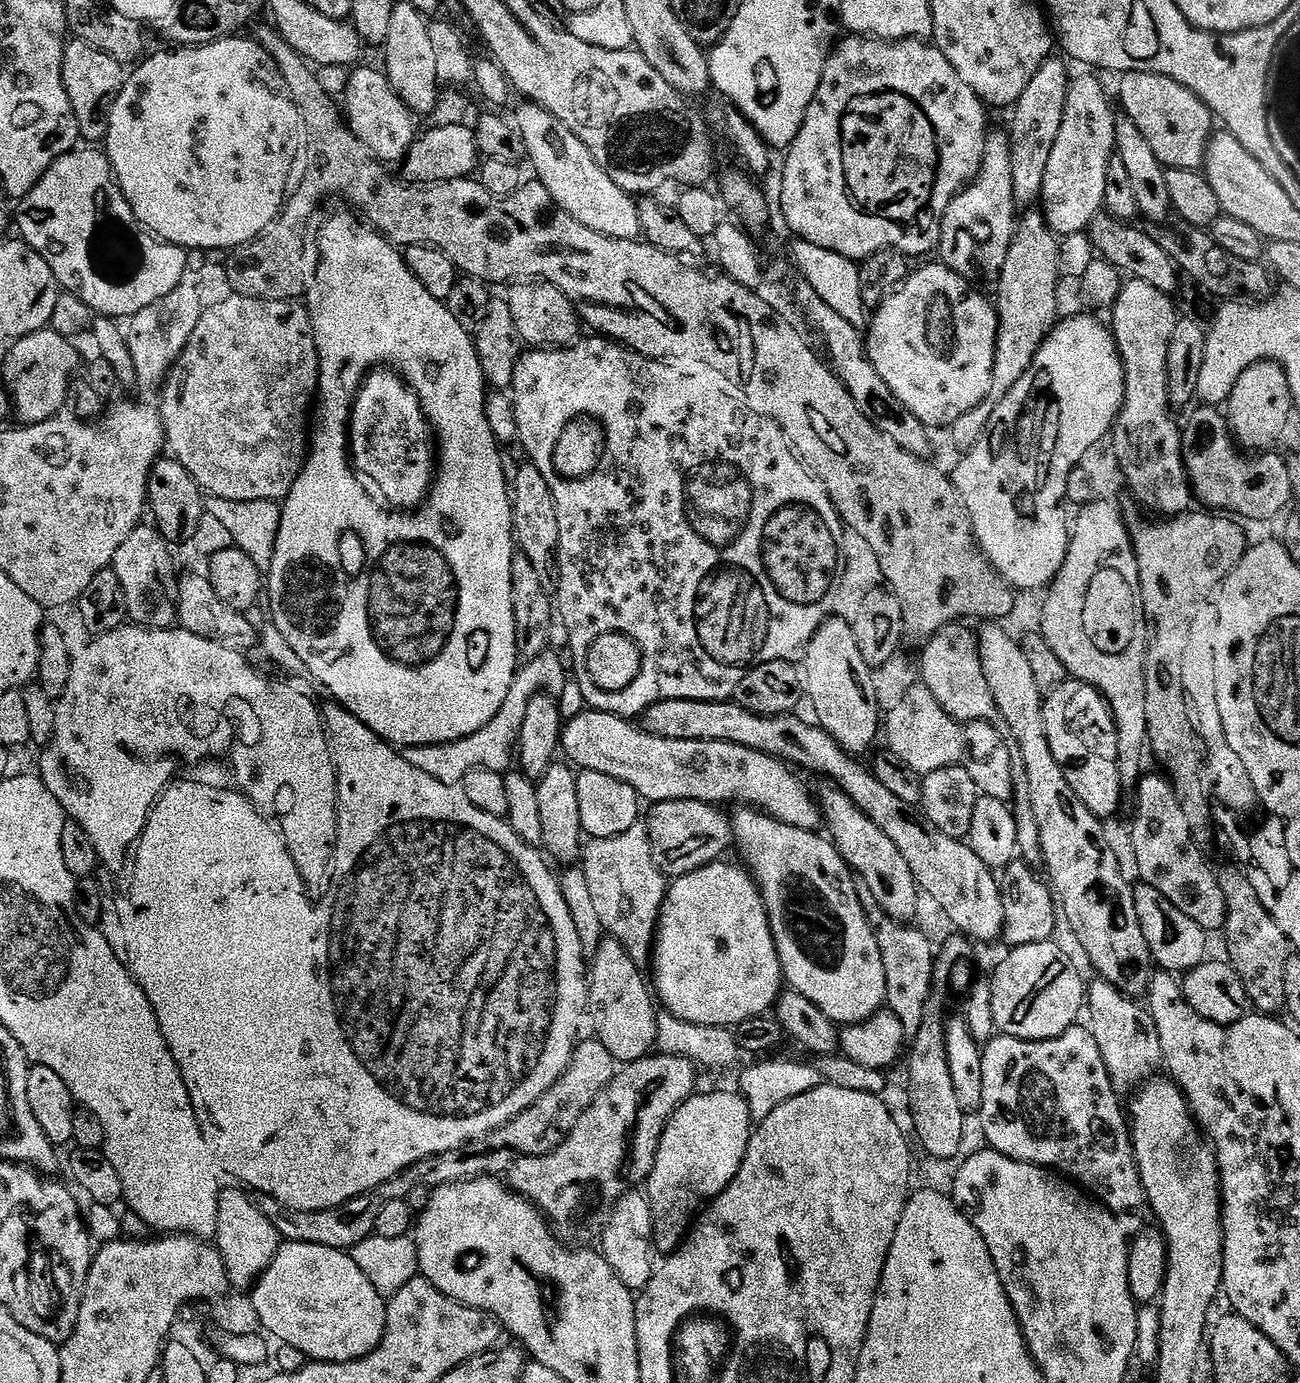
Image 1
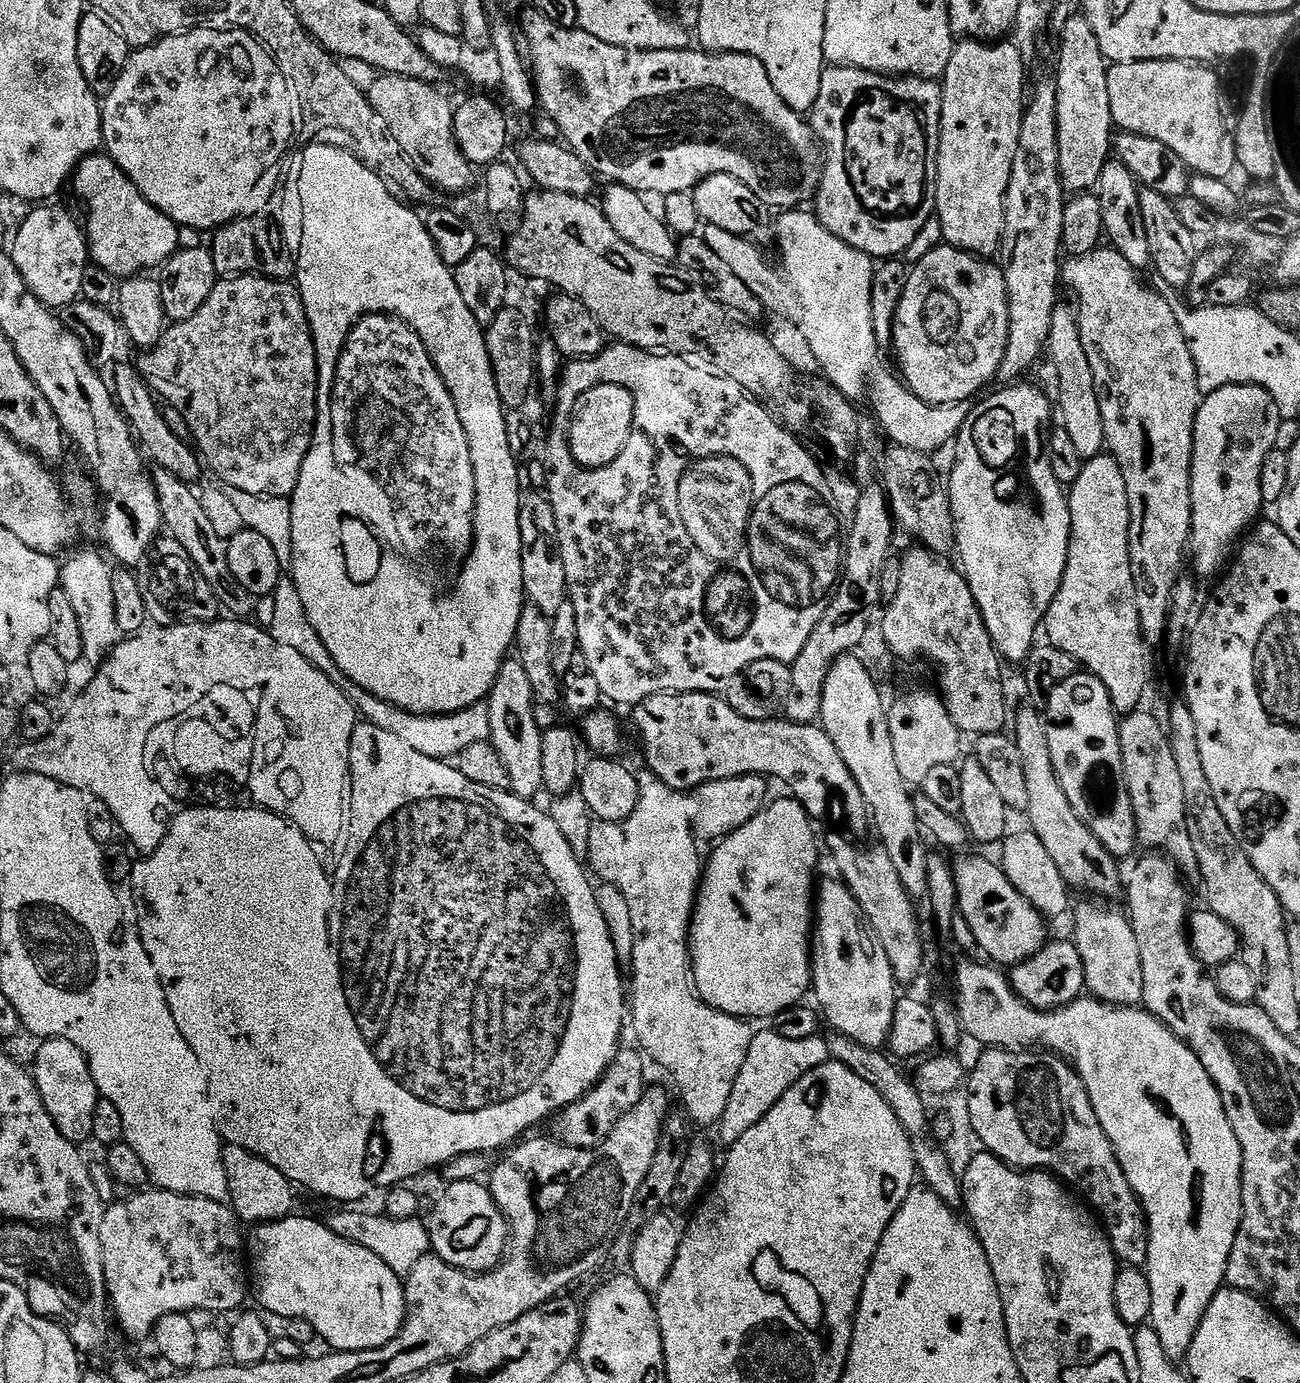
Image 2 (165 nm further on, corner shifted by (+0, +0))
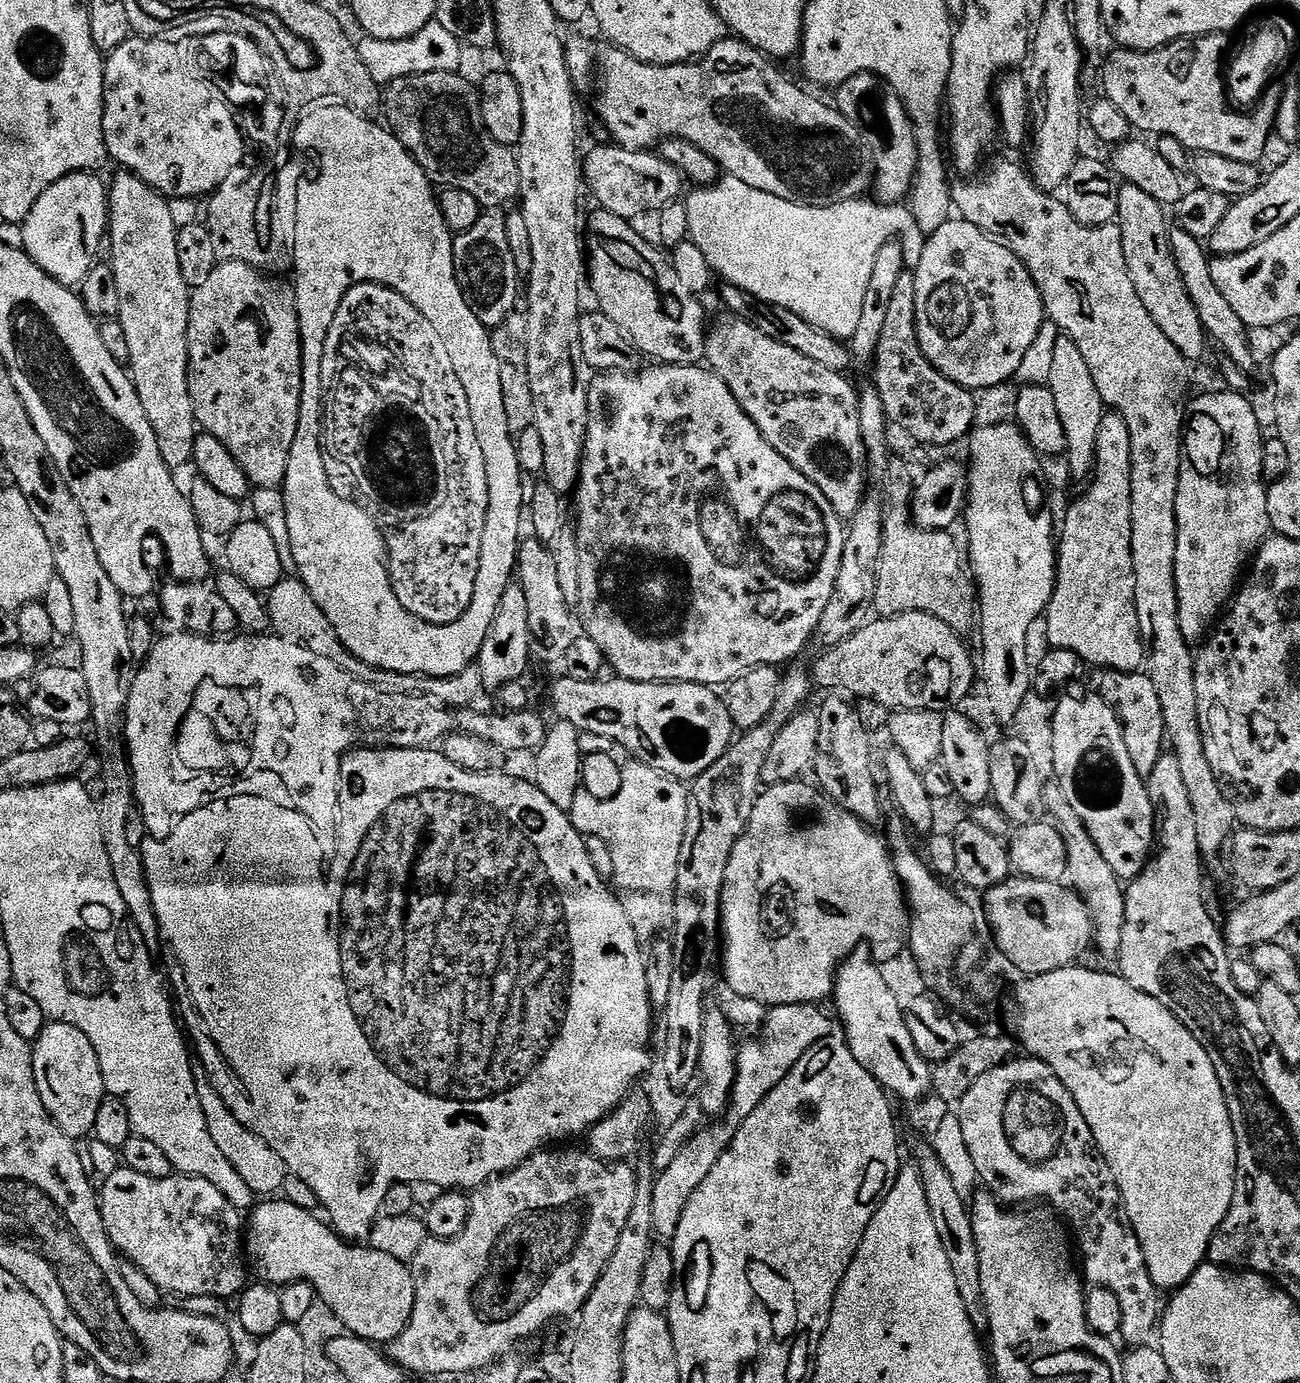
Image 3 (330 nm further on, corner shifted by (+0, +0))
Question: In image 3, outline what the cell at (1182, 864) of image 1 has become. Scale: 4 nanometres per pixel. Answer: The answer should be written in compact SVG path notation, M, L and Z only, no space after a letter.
M1104 670L1099 673L1100 685L1098 691L1120 719L1124 731L1126 750L1130 753L1130 762L1134 762L1134 770L1143 777L1149 776L1154 770L1165 751L1166 737L1164 735L1164 718L1166 709L1165 701L1154 690L1154 682L1143 671L1139 672L1114 672Z

